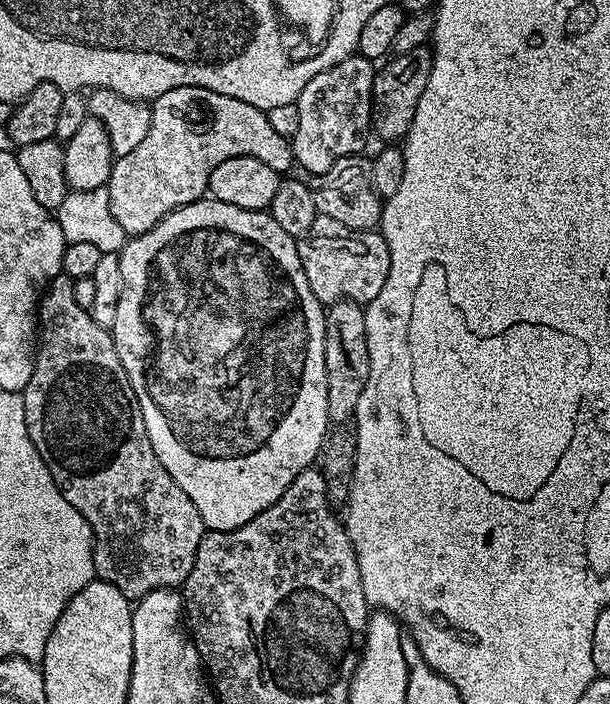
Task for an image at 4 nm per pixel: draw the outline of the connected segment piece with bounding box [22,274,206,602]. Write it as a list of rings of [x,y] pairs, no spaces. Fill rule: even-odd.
[[[58,275],[48,283],[40,298],[36,361],[34,362],[34,370],[30,374],[30,382],[24,387],[22,393],[24,421],[26,422],[26,430],[30,434],[30,442],[34,442],[38,454],[42,454],[42,462],[46,462],[62,498],[66,498],[66,502],[70,502],[70,506],[74,506],[74,510],[78,510],[82,514],[82,518],[86,518],[86,522],[92,528],[94,541],[92,553],[94,554],[96,576],[110,582],[110,586],[118,586],[118,590],[122,590],[122,594],[129,602],[135,602],[159,588],[179,589],[183,585],[184,579],[188,577],[194,566],[194,558],[198,554],[198,542],[202,542],[206,529],[202,514],[198,514],[198,506],[194,506],[194,502],[190,502],[190,498],[186,498],[186,490],[182,490],[182,486],[178,486],[178,482],[174,482],[174,478],[170,478],[166,466],[162,466],[162,462],[158,462],[158,454],[154,454],[154,450],[150,446],[150,438],[146,434],[146,422],[142,418],[138,398],[130,386],[130,378],[126,378],[126,370],[122,370],[122,358],[118,358],[118,350],[114,346],[111,331],[98,326],[98,322],[94,322],[91,311],[78,306],[78,302],[74,302],[72,282],[73,280],[69,276]]]

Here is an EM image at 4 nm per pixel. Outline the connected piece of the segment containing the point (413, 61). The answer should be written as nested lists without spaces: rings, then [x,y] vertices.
[[[428,46],[407,51],[406,54],[393,55],[387,62],[379,65],[376,77],[374,78],[374,86],[372,87],[371,131],[375,133],[375,135],[377,132],[377,134],[384,139],[384,142],[396,142],[396,139],[399,141],[401,138],[407,137],[409,130],[412,129],[412,123],[414,122],[414,110],[418,110],[418,106],[424,99],[426,82],[430,78],[431,69],[432,48]]]

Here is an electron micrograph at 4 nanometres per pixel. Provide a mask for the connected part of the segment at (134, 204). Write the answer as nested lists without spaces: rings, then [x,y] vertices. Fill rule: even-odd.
[[[178,86],[151,101],[152,117],[146,138],[130,154],[115,157],[106,185],[110,214],[129,236],[141,236],[163,216],[193,204],[208,191],[214,166],[226,158],[249,156],[266,162],[270,170],[288,174],[294,168],[291,139],[270,126],[265,109],[214,94],[198,86]]]

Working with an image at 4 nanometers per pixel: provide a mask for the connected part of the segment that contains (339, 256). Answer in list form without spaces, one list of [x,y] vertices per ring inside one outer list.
[[[317,215],[306,236],[299,237],[296,249],[314,290],[314,298],[325,306],[339,300],[353,300],[361,306],[368,305],[378,298],[378,290],[386,286],[390,274],[390,250],[384,237],[376,230],[353,230],[334,222],[334,218]]]

